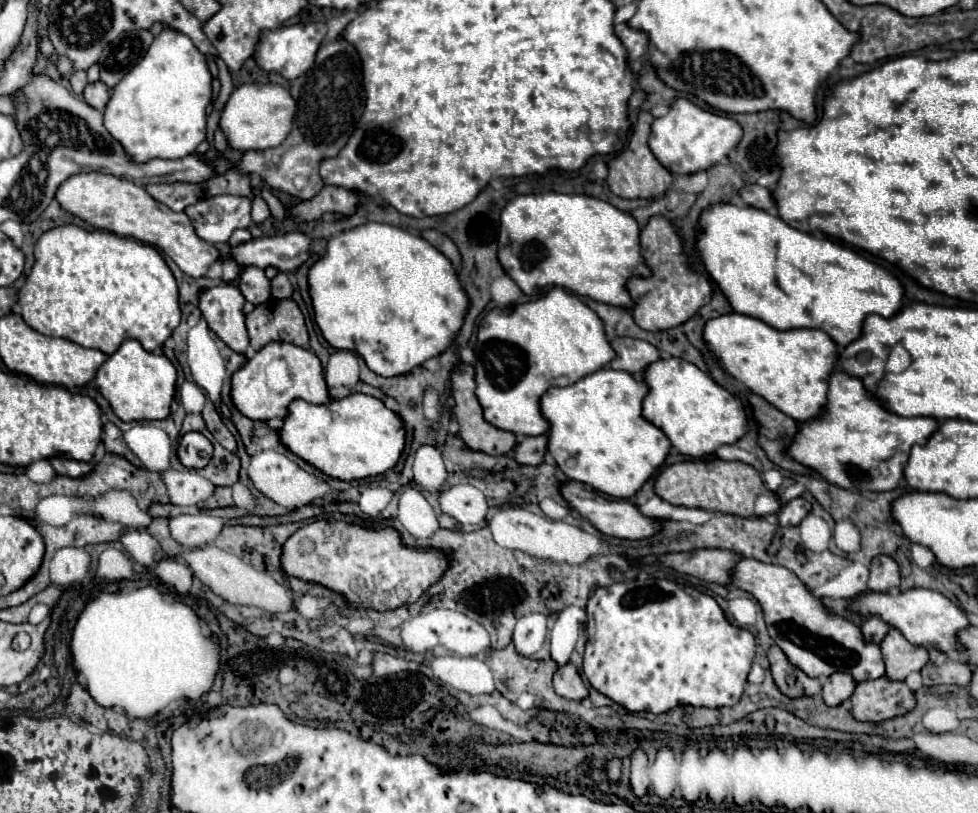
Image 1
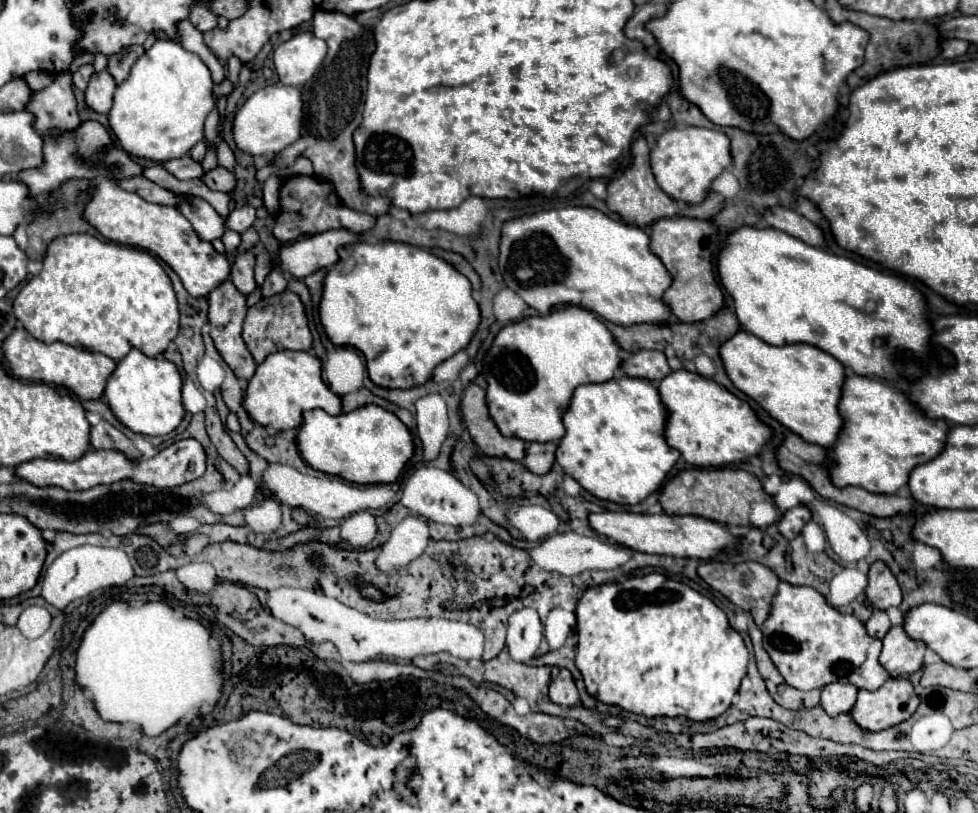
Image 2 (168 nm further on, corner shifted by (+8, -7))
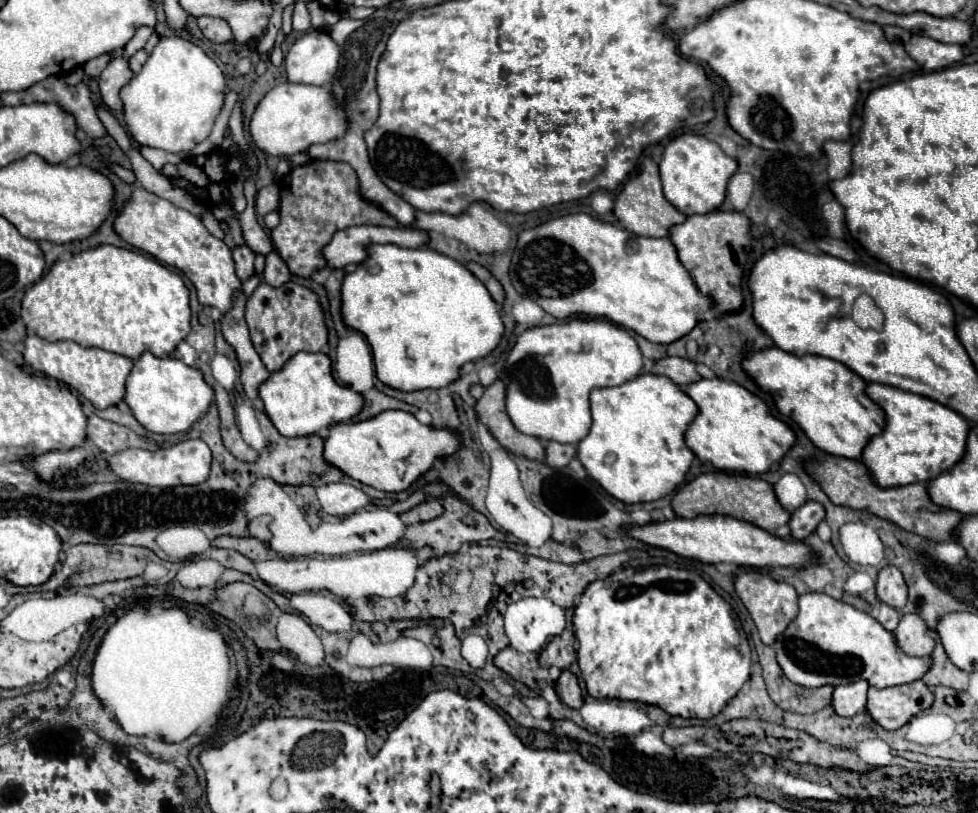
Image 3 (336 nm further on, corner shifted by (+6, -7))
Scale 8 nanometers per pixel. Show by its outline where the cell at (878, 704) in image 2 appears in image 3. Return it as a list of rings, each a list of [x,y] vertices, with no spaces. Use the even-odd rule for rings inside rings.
[[[912,681],[906,685],[868,689],[866,711],[884,729],[894,731],[906,725],[916,713],[932,705],[932,693],[922,681]]]

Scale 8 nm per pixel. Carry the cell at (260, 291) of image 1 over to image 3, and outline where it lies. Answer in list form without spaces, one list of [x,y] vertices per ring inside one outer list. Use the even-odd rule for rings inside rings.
[[[242,245],[242,247],[236,247],[232,251],[232,257],[236,261],[236,275],[238,275],[238,279],[240,281],[250,279],[254,275],[254,257],[256,257],[254,251],[250,247]]]

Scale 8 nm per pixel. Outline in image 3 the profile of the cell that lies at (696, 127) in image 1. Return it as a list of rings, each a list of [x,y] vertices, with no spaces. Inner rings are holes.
[[[682,133],[668,141],[660,159],[664,197],[672,201],[672,205],[676,205],[676,209],[680,209],[684,215],[710,213],[724,201],[728,179],[736,173],[736,169],[736,159],[728,157],[718,143],[696,133]]]

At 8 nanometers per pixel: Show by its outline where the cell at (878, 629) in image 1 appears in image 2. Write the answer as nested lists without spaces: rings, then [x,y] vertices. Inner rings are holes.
[[[876,609],[876,611],[872,613],[872,617],[866,621],[866,629],[868,629],[868,633],[870,633],[872,637],[882,639],[882,637],[888,633],[888,629],[890,629],[890,619],[888,619],[886,611]]]

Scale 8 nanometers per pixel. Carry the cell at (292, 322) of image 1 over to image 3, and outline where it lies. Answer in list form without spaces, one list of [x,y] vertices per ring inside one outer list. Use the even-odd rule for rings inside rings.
[[[288,281],[282,287],[270,287],[266,283],[260,283],[252,297],[248,297],[246,301],[246,323],[250,329],[252,345],[270,373],[278,371],[294,353],[322,351],[328,341],[328,331],[324,325],[324,313],[318,303],[318,295],[294,281]]]

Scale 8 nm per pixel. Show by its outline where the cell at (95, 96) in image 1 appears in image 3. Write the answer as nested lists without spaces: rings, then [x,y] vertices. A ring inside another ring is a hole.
[[[116,57],[108,63],[108,67],[102,71],[98,77],[98,87],[100,87],[100,97],[102,103],[112,111],[118,113],[122,111],[122,101],[118,97],[120,89],[132,79],[132,71],[128,69],[128,61],[122,57]]]

